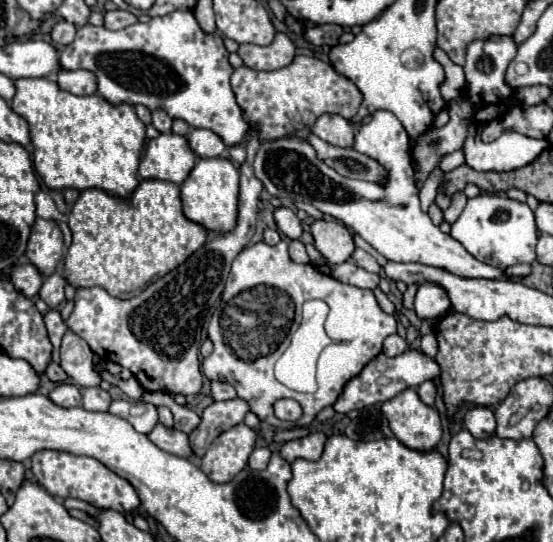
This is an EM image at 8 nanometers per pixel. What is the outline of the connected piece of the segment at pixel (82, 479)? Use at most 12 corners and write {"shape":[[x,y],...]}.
{"shape":[[32,455],[32,473],[58,499],[130,513],[136,489],[92,457]]}

